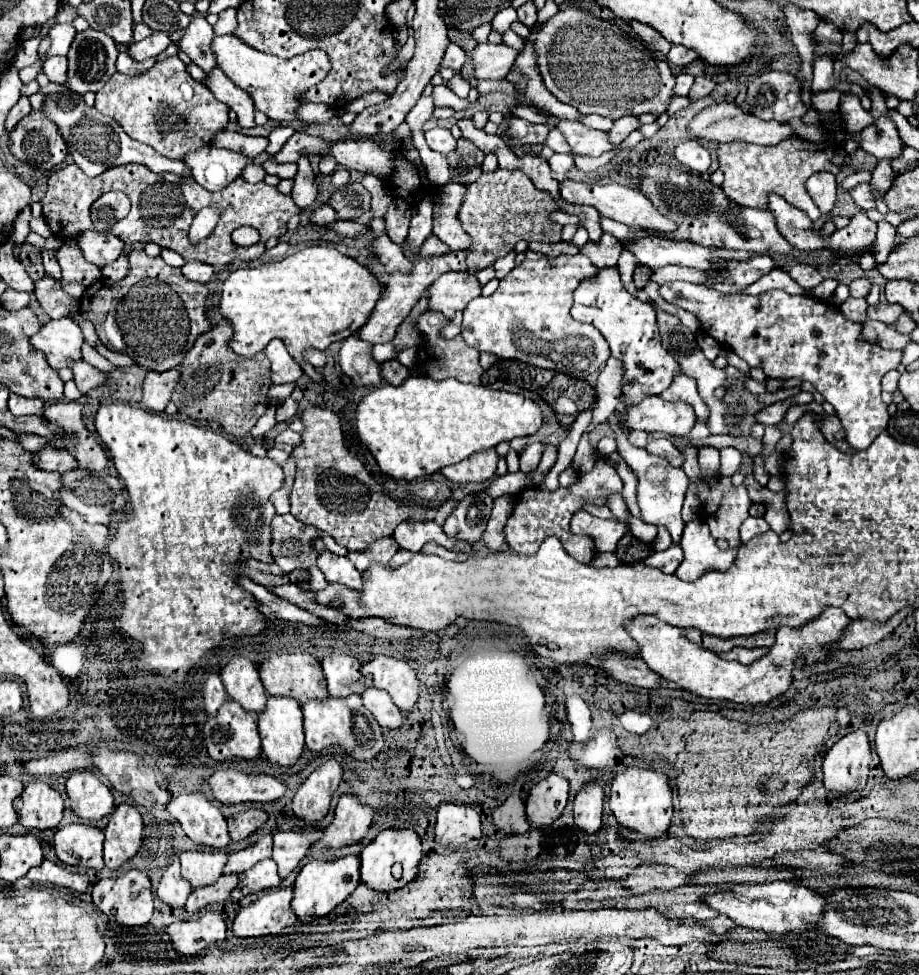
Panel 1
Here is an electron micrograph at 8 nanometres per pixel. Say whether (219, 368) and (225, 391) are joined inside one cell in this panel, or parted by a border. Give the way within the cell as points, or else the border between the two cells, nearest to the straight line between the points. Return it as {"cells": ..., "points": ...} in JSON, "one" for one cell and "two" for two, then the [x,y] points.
{"cells":"one","points":[[224,375]]}

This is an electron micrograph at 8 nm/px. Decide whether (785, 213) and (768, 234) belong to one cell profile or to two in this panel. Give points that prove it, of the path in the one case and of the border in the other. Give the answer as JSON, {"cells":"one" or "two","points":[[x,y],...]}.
{"cells":"two","points":[[768,209],[775,216],[778,229],[786,237],[788,243],[791,243],[796,248],[798,253]]}

